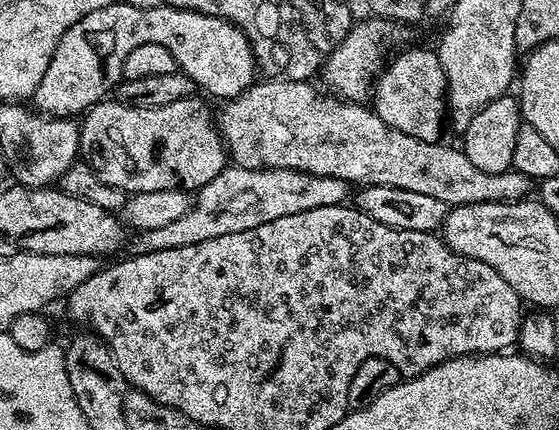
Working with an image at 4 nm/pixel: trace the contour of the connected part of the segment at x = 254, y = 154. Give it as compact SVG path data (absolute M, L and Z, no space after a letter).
M265 78L263 80L264 83L260 82L253 82L252 86L246 88L238 97L227 100L221 106L224 108L220 112L217 110L214 115L216 129L219 131L221 139L224 140L224 145L231 162L242 169L250 169L251 171L258 171L266 167L290 169L291 171L305 171L311 175L329 175L335 179L346 181L349 185L367 185L370 187L374 185L386 185L387 187L397 187L398 189L410 189L410 193L426 193L430 197L438 197L438 201L448 204L449 208L470 205L471 203L518 203L531 192L528 191L531 187L533 190L533 180L526 178L522 173L514 170L507 171L506 173L482 173L482 169L475 168L470 162L470 157L466 157L459 146L443 147L443 142L440 141L427 143L418 137L410 137L398 129L388 127L386 121L378 118L375 110L369 109L367 106L364 108L364 105L356 101L345 101L339 97L333 97L331 94L321 90L319 86L317 86L318 88L311 87L313 85L311 82L295 83L289 79L270 78Z

